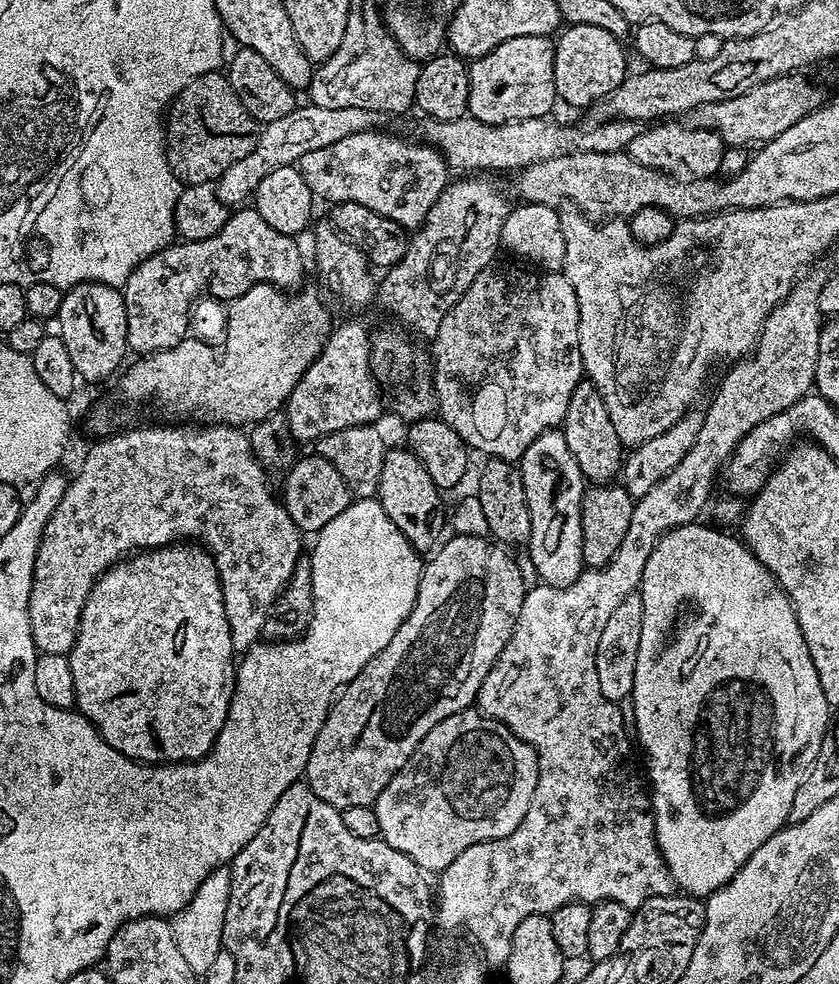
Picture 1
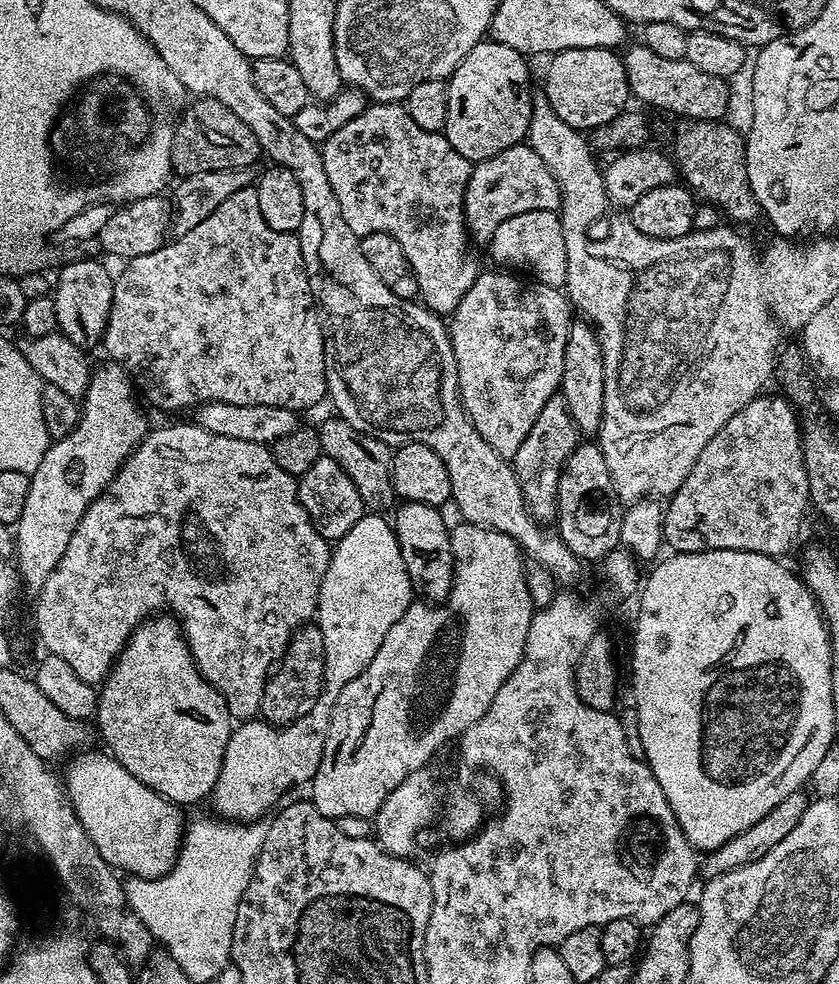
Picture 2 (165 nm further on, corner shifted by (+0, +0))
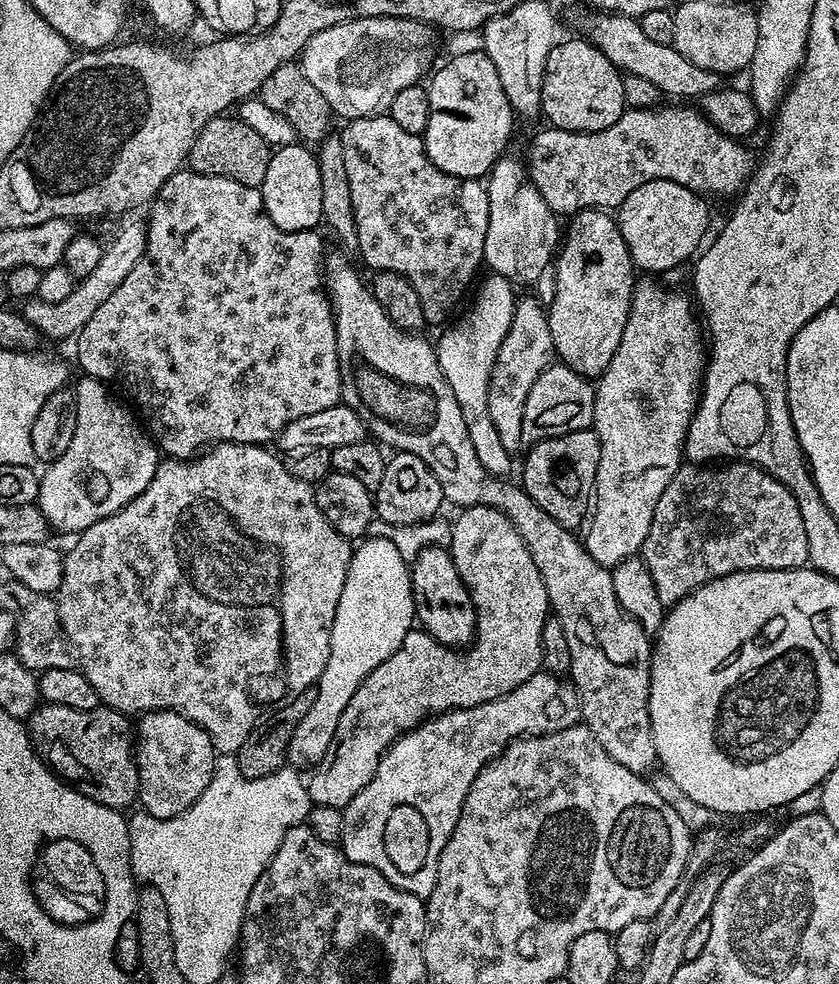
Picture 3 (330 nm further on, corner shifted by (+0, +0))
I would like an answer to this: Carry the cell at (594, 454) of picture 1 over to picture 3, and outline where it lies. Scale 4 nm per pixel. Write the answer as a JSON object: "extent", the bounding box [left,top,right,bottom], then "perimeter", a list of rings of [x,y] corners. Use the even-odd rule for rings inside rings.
{"extent":[546,208,638,378],"perimeter":[[[585,208],[583,212],[575,213],[571,220],[572,225],[566,228],[566,239],[559,245],[554,257],[557,290],[546,308],[550,334],[559,363],[570,366],[570,370],[578,370],[578,374],[583,376],[599,378],[606,366],[610,366],[610,358],[614,358],[618,342],[622,342],[622,330],[626,330],[626,318],[632,305],[632,290],[638,280],[632,277],[632,255],[622,238],[620,226],[607,211]]]}

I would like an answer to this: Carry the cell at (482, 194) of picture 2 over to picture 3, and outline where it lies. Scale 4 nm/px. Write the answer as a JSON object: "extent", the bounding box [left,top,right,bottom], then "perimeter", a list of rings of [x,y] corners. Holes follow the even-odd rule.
{"extent":[526,106,754,214],"perimeter":[[[657,106],[651,110],[628,108],[620,115],[618,122],[614,122],[614,126],[606,126],[606,130],[597,132],[567,132],[561,128],[544,126],[528,148],[526,167],[529,180],[540,191],[542,198],[546,198],[546,206],[550,206],[557,214],[575,214],[583,212],[585,208],[616,210],[630,190],[638,190],[638,186],[651,180],[678,182],[692,192],[707,194],[709,197],[735,197],[743,193],[744,185],[752,179],[754,171],[754,156],[752,160],[744,145],[747,143],[718,131],[708,121],[708,117],[695,107],[664,107]]]}

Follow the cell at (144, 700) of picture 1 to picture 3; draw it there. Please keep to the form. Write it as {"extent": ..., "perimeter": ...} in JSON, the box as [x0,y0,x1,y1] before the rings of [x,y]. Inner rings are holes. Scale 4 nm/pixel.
{"extent":[134,712,217,818],"perimeter":[[[145,712],[139,720],[134,728],[139,807],[154,818],[174,818],[185,812],[200,797],[202,790],[210,786],[217,750],[204,727],[180,712]]]}

